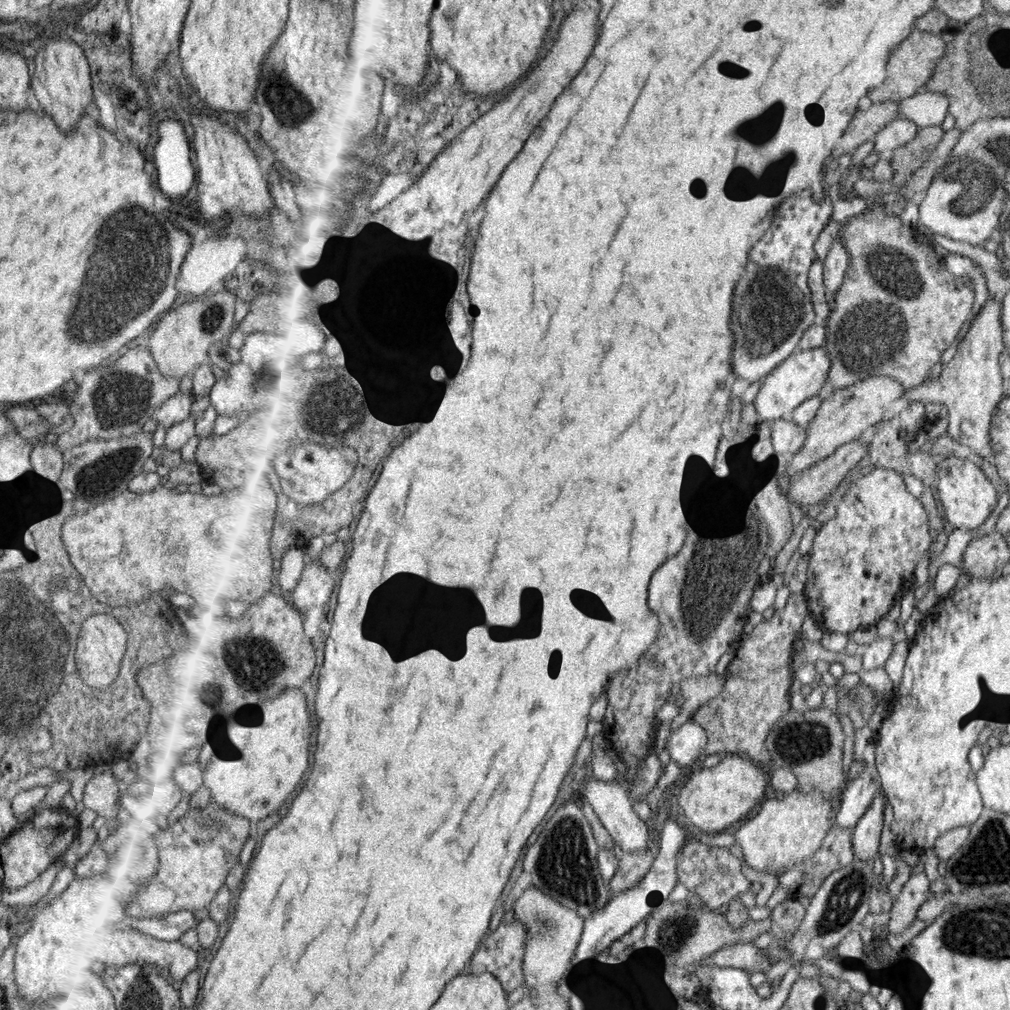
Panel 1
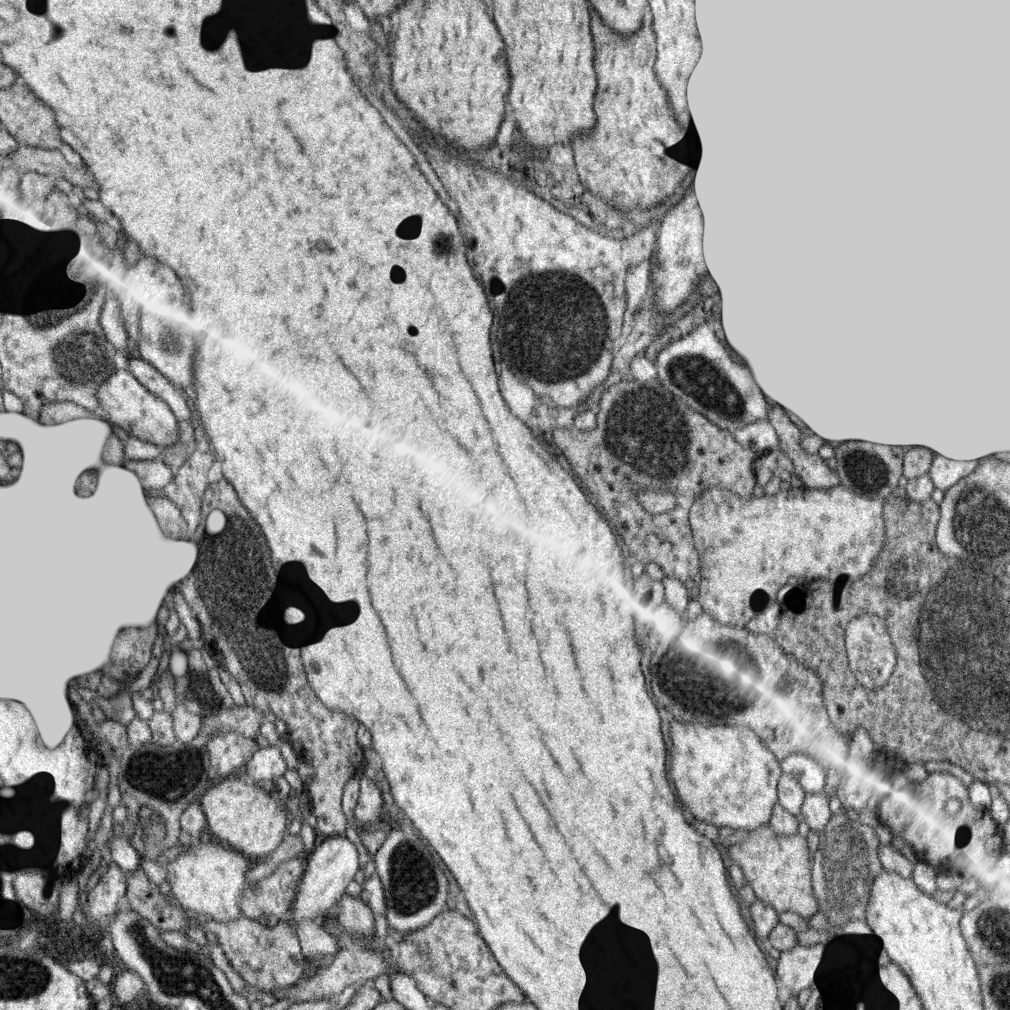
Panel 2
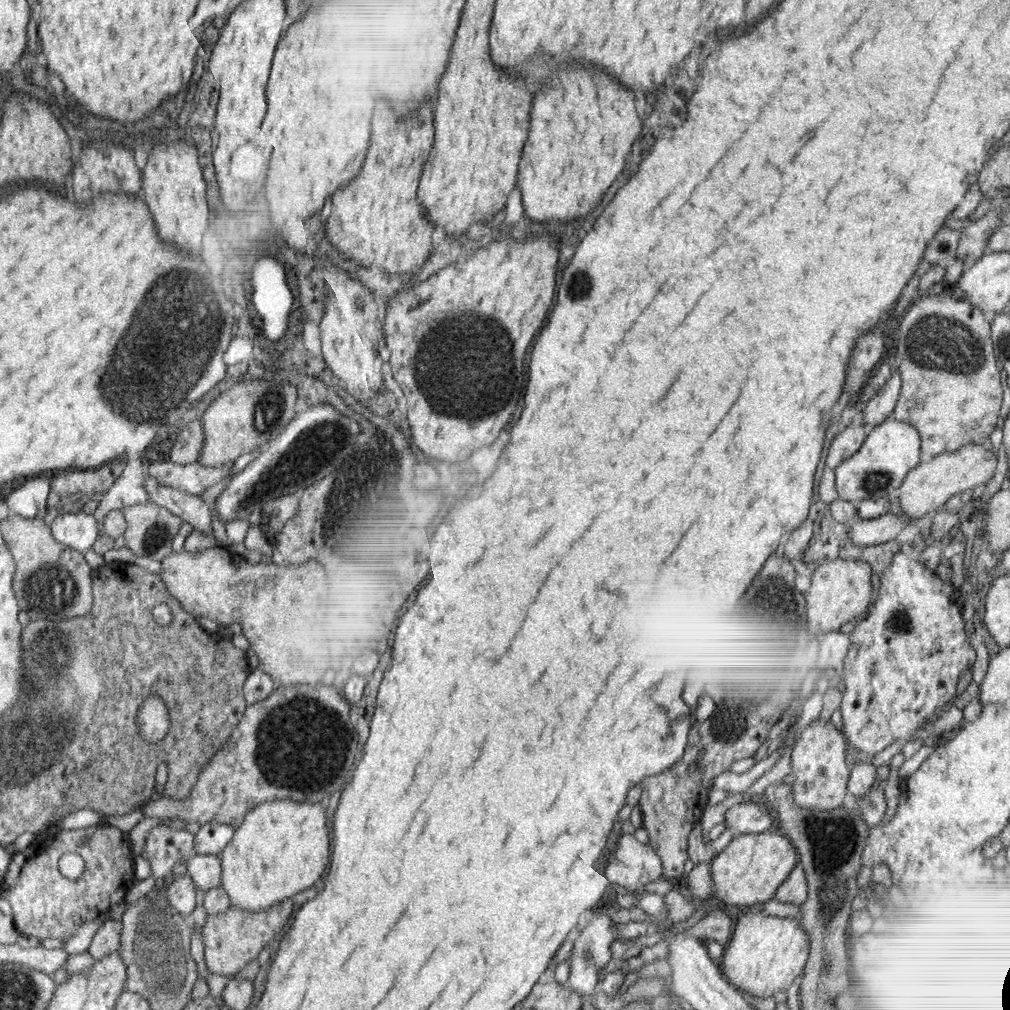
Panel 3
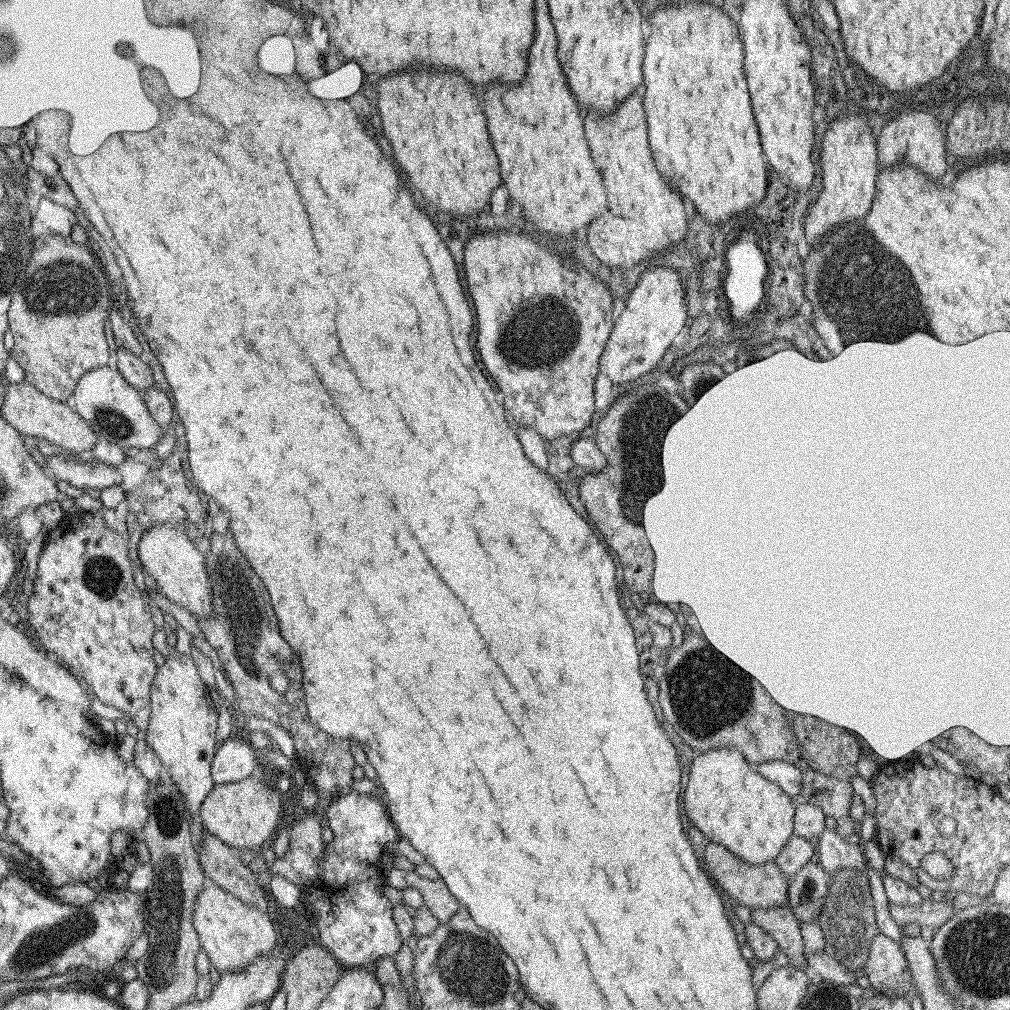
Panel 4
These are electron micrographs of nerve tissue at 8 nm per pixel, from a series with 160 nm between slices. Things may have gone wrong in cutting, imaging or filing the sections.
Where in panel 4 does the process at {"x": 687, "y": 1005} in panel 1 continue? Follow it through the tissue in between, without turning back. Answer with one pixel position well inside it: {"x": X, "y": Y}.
{"x": 356, "y": 995}

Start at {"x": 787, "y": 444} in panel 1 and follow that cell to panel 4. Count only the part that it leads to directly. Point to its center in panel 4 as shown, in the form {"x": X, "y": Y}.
{"x": 79, "y": 475}

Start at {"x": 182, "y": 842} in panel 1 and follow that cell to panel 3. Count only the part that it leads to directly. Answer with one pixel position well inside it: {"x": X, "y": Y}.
{"x": 232, "y": 941}

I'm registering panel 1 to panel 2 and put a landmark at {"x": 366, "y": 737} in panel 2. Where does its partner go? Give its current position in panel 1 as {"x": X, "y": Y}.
{"x": 605, "y": 717}

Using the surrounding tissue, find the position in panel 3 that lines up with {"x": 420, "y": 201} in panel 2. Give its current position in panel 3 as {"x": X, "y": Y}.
{"x": 599, "y": 240}

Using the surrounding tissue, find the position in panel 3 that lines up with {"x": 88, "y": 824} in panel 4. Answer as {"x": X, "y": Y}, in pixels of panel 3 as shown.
{"x": 908, "y": 876}

